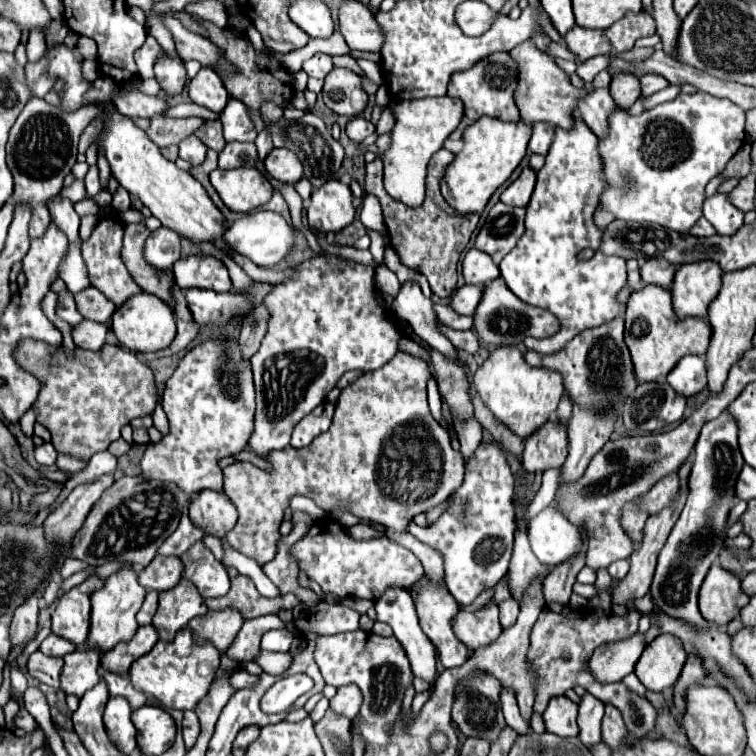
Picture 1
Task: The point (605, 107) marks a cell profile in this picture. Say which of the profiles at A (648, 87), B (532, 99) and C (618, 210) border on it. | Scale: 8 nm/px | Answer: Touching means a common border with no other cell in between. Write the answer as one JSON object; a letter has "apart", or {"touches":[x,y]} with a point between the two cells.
{"A":"apart","B":{"touches":[579,100]},"C":{"touches":[606,123]}}

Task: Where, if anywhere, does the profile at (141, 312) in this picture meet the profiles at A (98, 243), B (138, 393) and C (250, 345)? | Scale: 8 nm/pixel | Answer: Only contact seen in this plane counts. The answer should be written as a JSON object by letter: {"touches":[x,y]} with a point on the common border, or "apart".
{"A":{"touches":[128,298]},"B":{"touches":[127,348]},"C":"apart"}

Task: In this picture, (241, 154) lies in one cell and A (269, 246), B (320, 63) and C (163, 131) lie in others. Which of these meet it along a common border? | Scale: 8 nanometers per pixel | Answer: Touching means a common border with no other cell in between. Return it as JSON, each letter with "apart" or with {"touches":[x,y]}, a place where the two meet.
{"A":"apart","B":"apart","C":"apart"}

